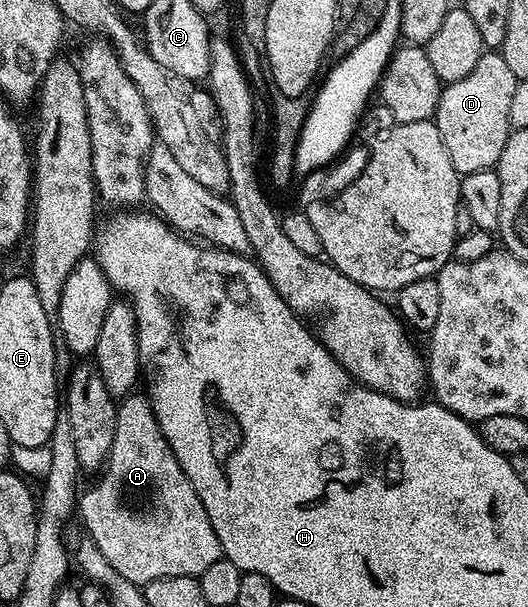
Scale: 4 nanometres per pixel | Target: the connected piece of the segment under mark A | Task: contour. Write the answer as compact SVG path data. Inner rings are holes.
M128 395L118 402L117 427L113 431L113 447L107 456L107 464L103 466L98 474L98 477L100 476L99 481L93 482L84 493L82 490L78 494L77 513L78 516L83 516L84 527L82 526L82 528L85 530L86 536L93 539L93 543L99 548L101 555L105 555L105 559L109 559L113 571L117 571L117 575L129 579L129 583L142 587L148 585L150 581L165 579L166 577L194 577L197 579L203 574L205 567L211 566L212 563L217 563L223 557L223 549L219 546L217 531L213 531L213 523L209 523L209 515L205 511L201 499L197 499L197 491L193 491L193 483L189 483L189 479L181 471L181 463L177 463L177 459L173 455L165 435L161 435L161 427L153 415L151 402L147 400L146 396L135 396Z

